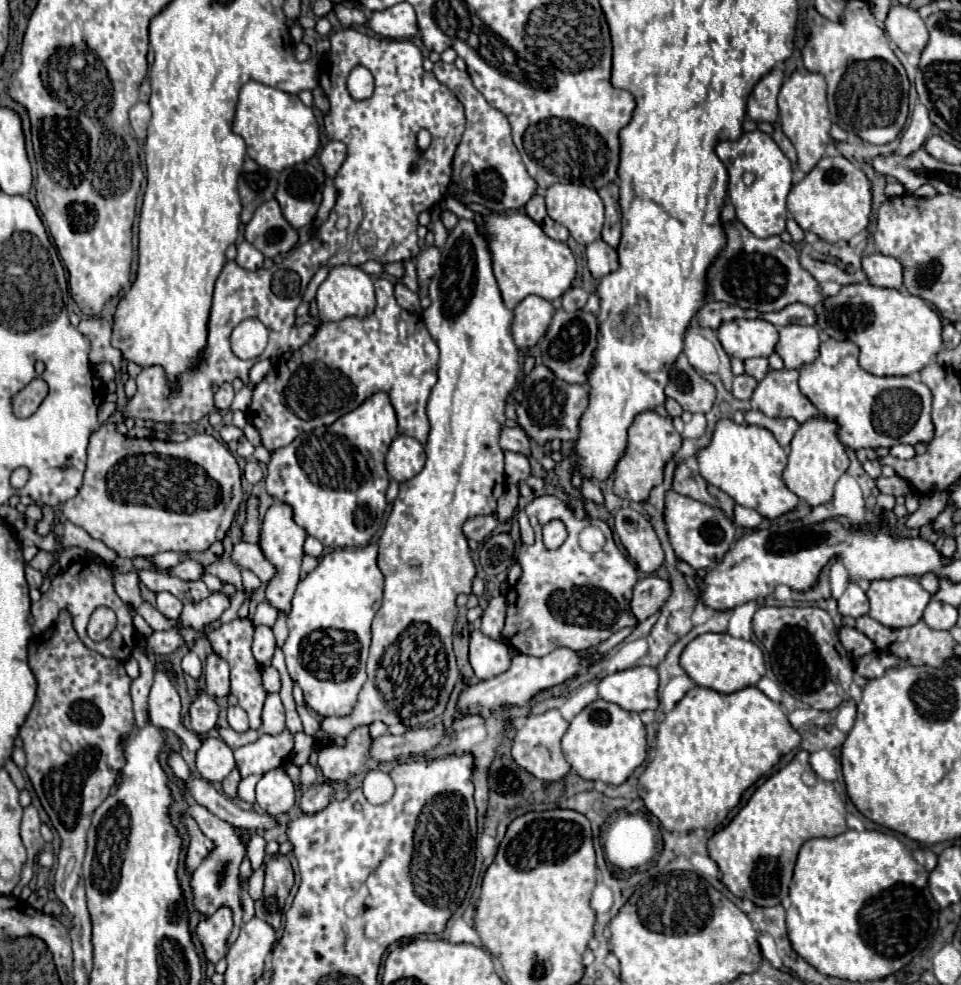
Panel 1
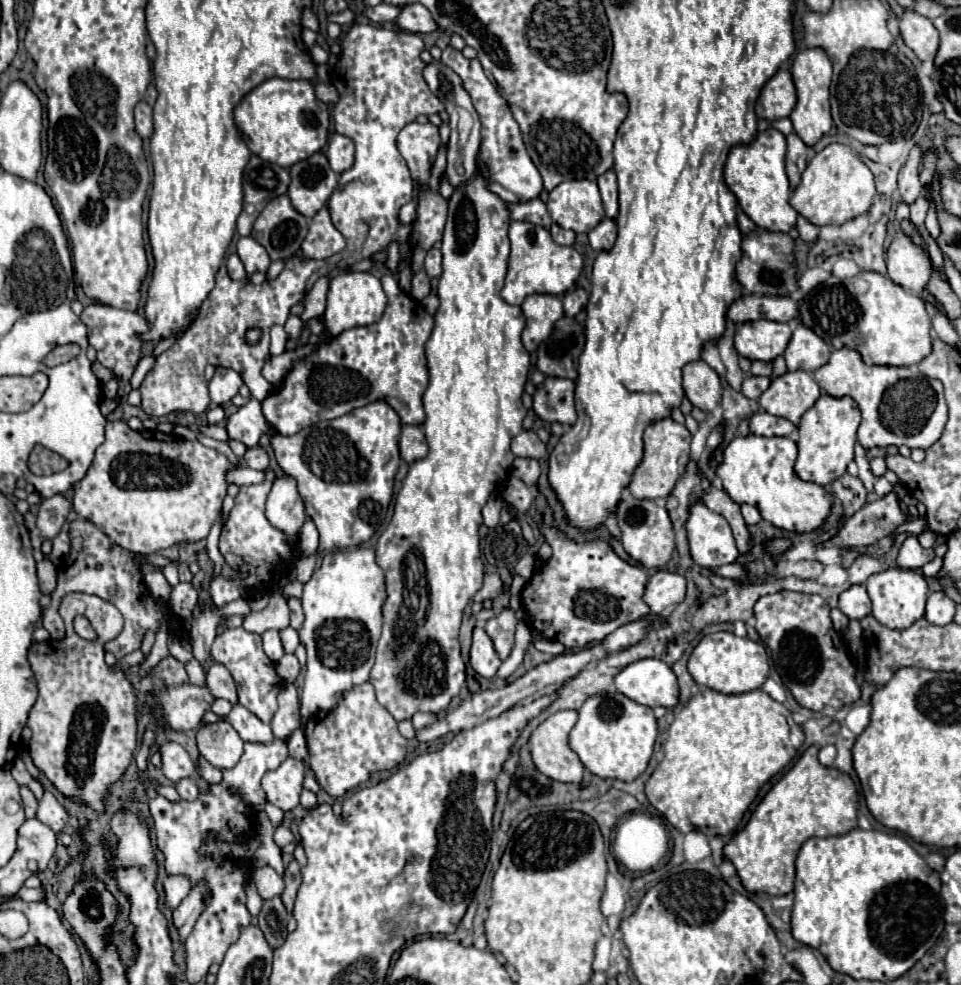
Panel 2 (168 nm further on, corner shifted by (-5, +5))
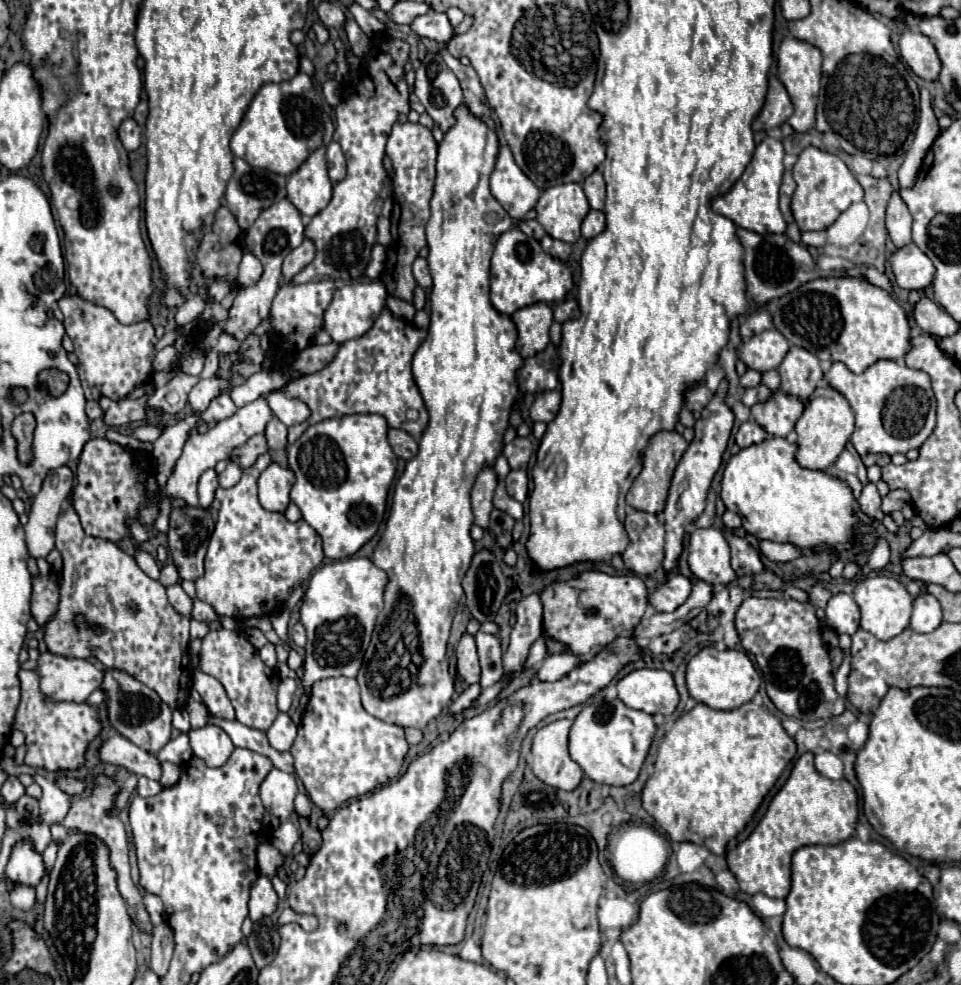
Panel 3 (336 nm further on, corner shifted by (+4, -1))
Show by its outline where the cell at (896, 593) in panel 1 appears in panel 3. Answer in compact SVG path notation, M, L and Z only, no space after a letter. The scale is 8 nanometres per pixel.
M866 577L854 589L854 601L860 607L860 629L872 633L878 639L892 639L900 635L912 615L912 597L906 587L894 577Z

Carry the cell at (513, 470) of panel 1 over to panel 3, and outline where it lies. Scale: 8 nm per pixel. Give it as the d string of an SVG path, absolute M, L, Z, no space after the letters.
M512 469L508 473L508 477L504 479L506 483L506 491L510 497L514 497L516 501L524 503L528 497L528 475L524 469Z

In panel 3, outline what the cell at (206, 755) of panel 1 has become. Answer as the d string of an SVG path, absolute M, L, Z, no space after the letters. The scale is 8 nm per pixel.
M206 725L190 731L190 745L194 755L204 759L210 767L224 765L230 753L234 751L234 743L228 733L224 733L216 725Z

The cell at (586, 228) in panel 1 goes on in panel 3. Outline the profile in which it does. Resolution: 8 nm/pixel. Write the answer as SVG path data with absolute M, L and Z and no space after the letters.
M578 183L548 187L536 203L536 221L552 239L576 243L580 225L590 211L588 199Z

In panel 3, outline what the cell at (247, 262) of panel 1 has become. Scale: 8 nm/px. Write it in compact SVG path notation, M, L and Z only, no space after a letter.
M244 253L242 263L240 263L238 283L248 287L248 285L254 285L260 277L262 277L262 265L260 265L260 261L252 253Z

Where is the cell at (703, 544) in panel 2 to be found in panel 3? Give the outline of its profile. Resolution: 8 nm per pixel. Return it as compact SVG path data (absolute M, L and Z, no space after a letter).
M694 529L688 545L688 563L692 573L714 585L728 585L736 581L736 573L730 567L730 547L722 531Z

